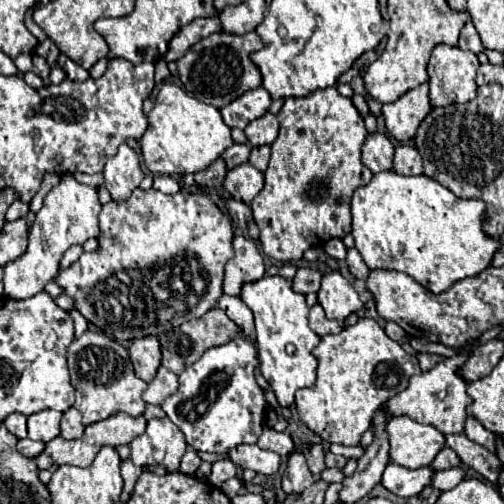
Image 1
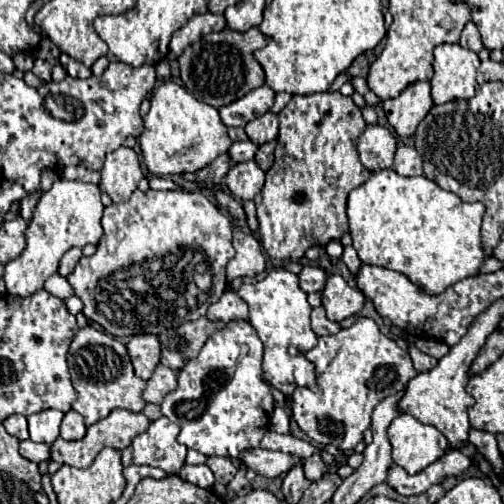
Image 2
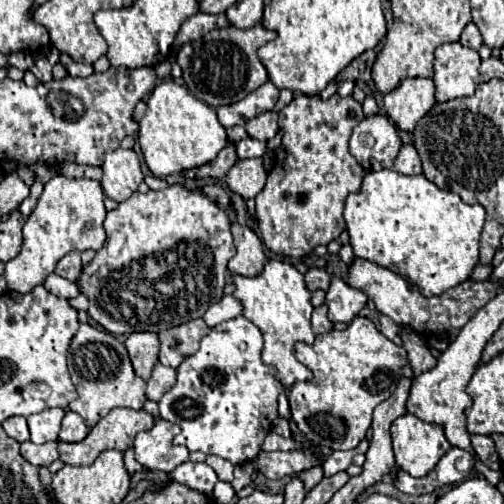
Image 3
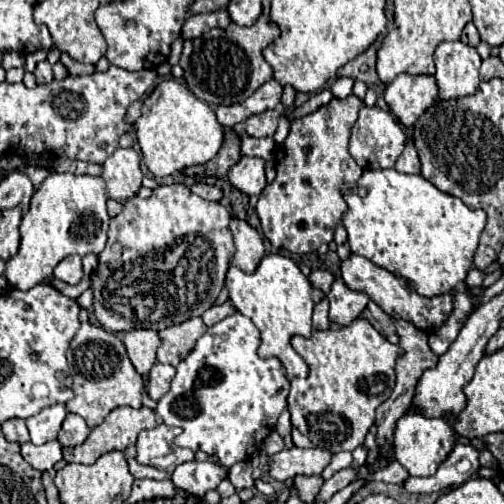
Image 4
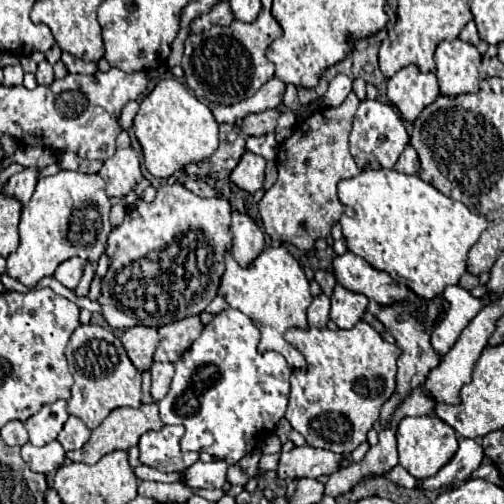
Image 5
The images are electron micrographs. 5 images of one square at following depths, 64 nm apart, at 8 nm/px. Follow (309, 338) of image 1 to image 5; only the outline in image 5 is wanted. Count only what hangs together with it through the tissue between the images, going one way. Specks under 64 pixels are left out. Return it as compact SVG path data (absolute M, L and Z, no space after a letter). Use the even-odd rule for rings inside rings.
M284 244L264 248L262 254L258 258L254 258L248 268L242 268L234 260L232 252L226 252L224 260L226 260L226 272L220 280L218 296L222 296L230 308L240 310L246 316L250 316L252 322L260 328L260 332L262 332L262 340L258 344L260 352L276 350L276 352L284 354L284 358L288 360L288 364L292 368L304 370L302 352L284 340L284 332L290 326L306 328L306 308L312 302L310 286L308 286L308 280L304 276L304 270L300 268L298 260L288 252L288 248Z

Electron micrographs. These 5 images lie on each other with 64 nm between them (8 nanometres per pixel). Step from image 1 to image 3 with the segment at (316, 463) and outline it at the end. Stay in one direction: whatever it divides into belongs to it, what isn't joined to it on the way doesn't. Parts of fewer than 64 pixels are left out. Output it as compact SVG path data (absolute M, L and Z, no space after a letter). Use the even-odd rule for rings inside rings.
M318 466L318 468L312 468L312 470L306 470L306 472L300 472L298 474L298 478L304 482L304 490L306 492L310 492L322 478L324 478L324 474L322 474L322 468Z

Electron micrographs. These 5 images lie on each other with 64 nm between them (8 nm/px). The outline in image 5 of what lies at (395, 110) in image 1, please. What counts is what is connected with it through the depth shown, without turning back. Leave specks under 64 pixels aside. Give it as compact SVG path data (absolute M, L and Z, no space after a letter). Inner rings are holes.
M410 64L388 80L386 92L400 116L408 122L414 122L418 114L438 98L440 88L434 72L420 72L414 64Z

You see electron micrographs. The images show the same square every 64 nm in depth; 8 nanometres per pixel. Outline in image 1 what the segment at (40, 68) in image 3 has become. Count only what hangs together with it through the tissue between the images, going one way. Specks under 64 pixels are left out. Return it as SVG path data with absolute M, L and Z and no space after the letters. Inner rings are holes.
M32 56L32 60L34 60L34 68L32 68L32 72L38 74L38 76L44 80L44 84L50 84L50 80L48 80L48 74L50 74L50 66L48 66L48 62L46 62L44 58L40 58L40 56Z

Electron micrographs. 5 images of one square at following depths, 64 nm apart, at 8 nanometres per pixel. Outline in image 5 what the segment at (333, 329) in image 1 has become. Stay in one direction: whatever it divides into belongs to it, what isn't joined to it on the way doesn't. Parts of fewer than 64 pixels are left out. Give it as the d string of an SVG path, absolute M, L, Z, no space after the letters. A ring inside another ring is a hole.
M318 294L308 308L308 324L316 328L324 328L330 318L330 298L326 294Z

